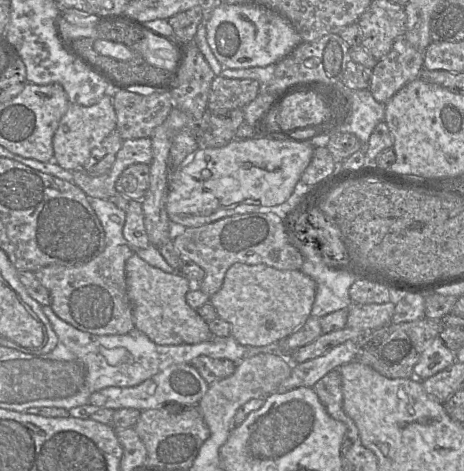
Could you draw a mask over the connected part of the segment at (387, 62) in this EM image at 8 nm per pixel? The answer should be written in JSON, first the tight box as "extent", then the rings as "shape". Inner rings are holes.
{"extent":[368,37,424,104],"shape":[[[398,37],[390,52],[372,69],[368,89],[373,98],[386,104],[401,88],[418,78],[423,61],[424,53],[416,50],[404,37]]]}

